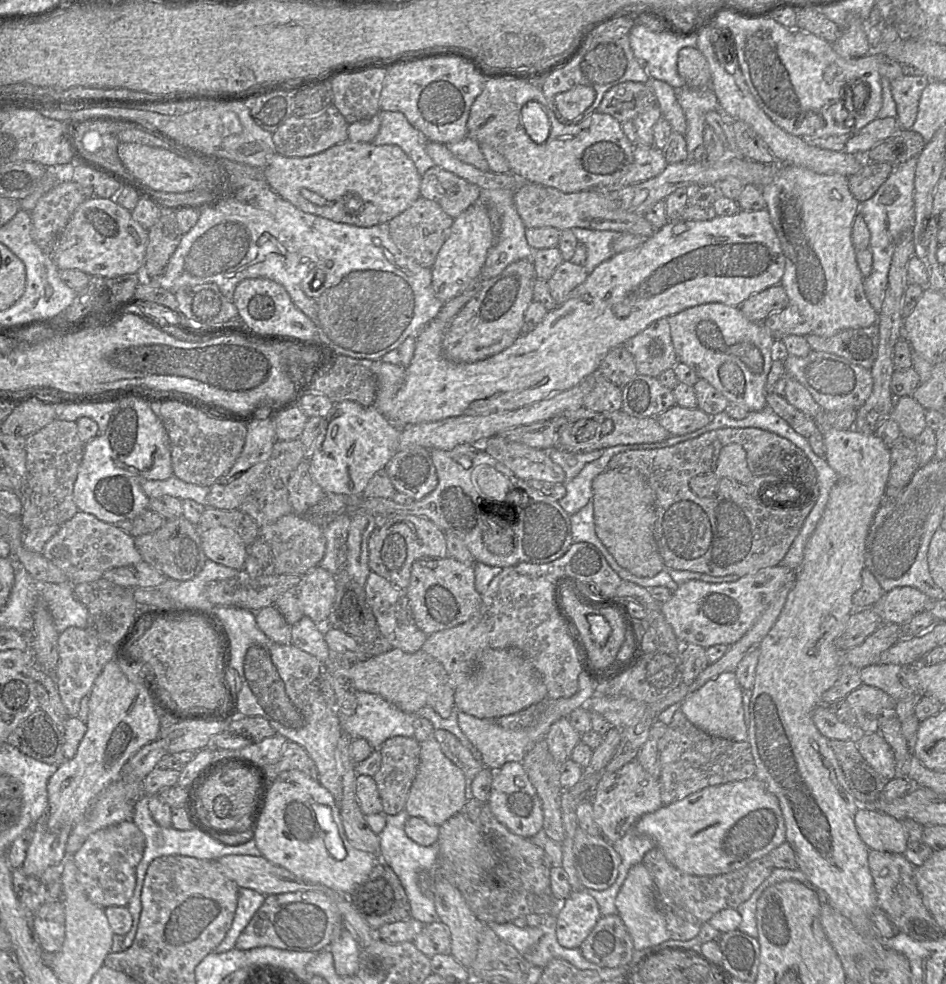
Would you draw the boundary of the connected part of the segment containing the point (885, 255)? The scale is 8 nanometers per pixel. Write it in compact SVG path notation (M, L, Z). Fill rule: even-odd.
M911 158L904 163L894 165L887 180L868 200L860 202L859 214L864 218L870 231L870 246L872 252L872 270L864 279L864 290L874 310L879 314L885 297L888 274L895 248L906 232L912 231L915 224L914 213L914 179L917 158ZM889 189L896 189L897 194L889 204L881 202L880 197Z

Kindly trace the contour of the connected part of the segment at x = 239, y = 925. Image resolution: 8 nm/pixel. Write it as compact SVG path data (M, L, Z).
M239 888L237 909L232 925L223 941L213 952L223 953L235 948L236 941L254 914L262 906L266 896L250 888Z

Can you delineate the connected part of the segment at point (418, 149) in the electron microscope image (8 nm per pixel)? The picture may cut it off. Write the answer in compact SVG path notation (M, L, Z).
M379 111L380 129L371 142L373 145L396 145L412 160L417 172L422 176L435 166L426 152L427 138L414 128L406 117L397 111Z

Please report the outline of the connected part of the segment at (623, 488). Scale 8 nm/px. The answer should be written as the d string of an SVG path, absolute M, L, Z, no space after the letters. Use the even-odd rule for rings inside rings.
M634 468L607 469L592 481L594 524L597 537L616 562L637 577L654 577L665 566L654 539L654 493Z

